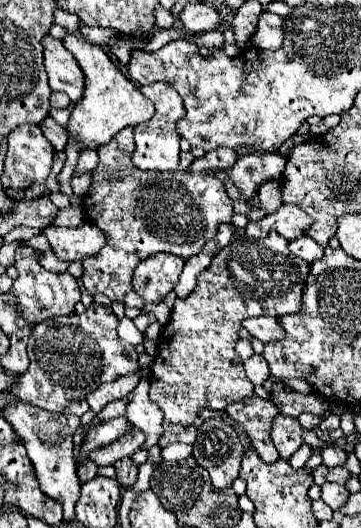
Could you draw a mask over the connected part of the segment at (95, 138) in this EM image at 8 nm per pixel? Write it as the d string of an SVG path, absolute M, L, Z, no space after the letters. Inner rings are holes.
M67 34L63 38L63 44L75 56L85 76L83 98L73 106L71 118L67 124L67 132L77 142L79 152L97 150L101 144L107 144L123 128L137 126L153 118L153 112L155 112L153 104L139 92L139 88L131 80L127 80L121 74L121 70L111 62L111 58L99 46L75 34Z

